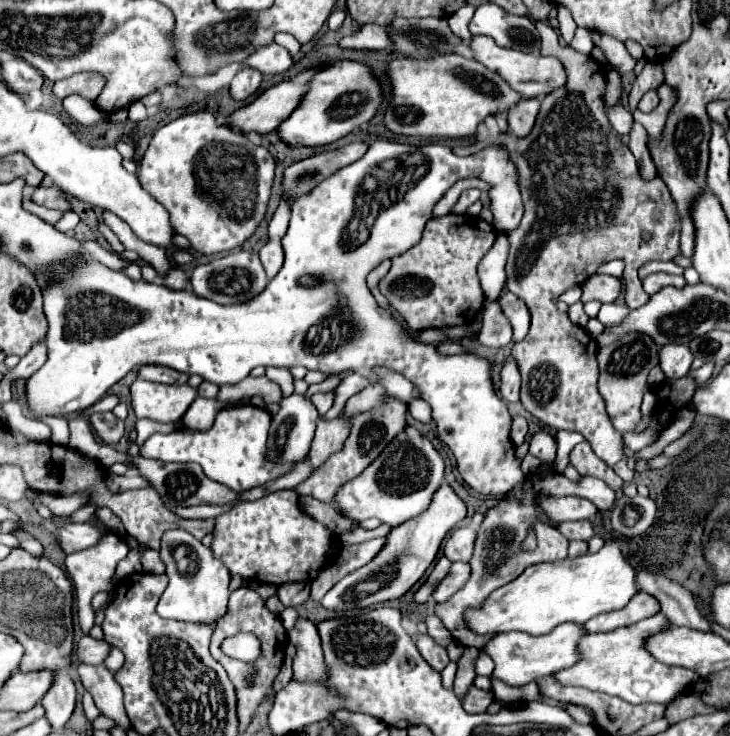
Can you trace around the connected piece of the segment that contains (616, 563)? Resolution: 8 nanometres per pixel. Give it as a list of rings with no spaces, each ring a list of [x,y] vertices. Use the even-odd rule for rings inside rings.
[[[594,525],[594,530],[604,539],[604,546],[598,553],[588,553],[588,555],[582,555],[576,559],[562,559],[562,561],[554,561],[554,563],[538,563],[538,565],[528,567],[518,579],[496,589],[480,609],[468,609],[466,611],[466,621],[468,621],[470,629],[474,629],[478,635],[508,633],[508,631],[550,633],[550,629],[554,629],[562,621],[586,623],[588,619],[592,619],[596,615],[610,613],[610,611],[616,611],[616,609],[622,609],[624,605],[628,605],[628,601],[638,593],[634,569],[622,557],[620,547],[612,541],[606,541],[606,538],[609,538],[609,533],[603,527]]]

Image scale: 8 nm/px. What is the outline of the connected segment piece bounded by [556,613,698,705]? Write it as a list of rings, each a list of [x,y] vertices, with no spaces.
[[[656,613],[654,617],[642,619],[634,625],[620,627],[608,633],[592,633],[586,635],[586,641],[582,641],[582,661],[570,669],[562,669],[562,673],[556,673],[558,681],[564,681],[564,685],[578,685],[590,691],[606,693],[620,697],[628,703],[670,703],[678,695],[682,695],[688,687],[688,691],[694,689],[698,683],[698,673],[684,669],[684,667],[670,667],[664,663],[658,663],[648,651],[646,651],[646,639],[658,633],[658,629],[666,629],[670,621],[664,613]]]

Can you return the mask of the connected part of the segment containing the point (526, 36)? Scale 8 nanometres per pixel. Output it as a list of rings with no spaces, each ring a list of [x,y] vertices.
[[[490,1],[476,7],[476,13],[470,21],[470,33],[488,35],[502,47],[526,53],[540,51],[540,37],[534,27],[534,21],[528,17],[510,15],[500,5]]]

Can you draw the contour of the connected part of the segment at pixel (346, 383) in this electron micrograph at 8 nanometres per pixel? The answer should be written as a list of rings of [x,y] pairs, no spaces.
[[[354,373],[344,375],[344,377],[342,377],[342,381],[340,381],[340,385],[334,389],[334,405],[332,405],[332,409],[324,415],[324,419],[334,419],[334,417],[338,417],[338,415],[342,413],[342,409],[344,409],[346,401],[348,401],[354,393],[362,391],[362,389],[364,389],[364,387],[368,387],[368,385],[370,385],[368,381],[360,379],[360,377],[358,377],[358,375],[354,375]]]

